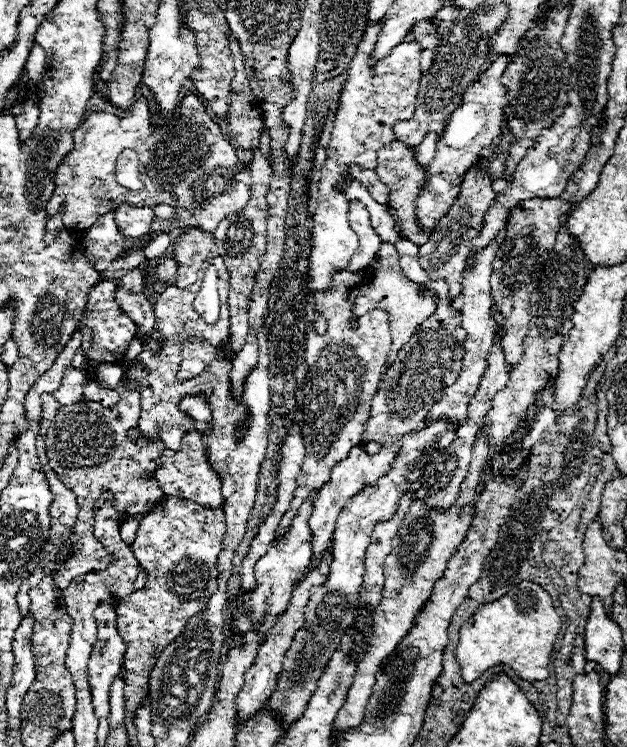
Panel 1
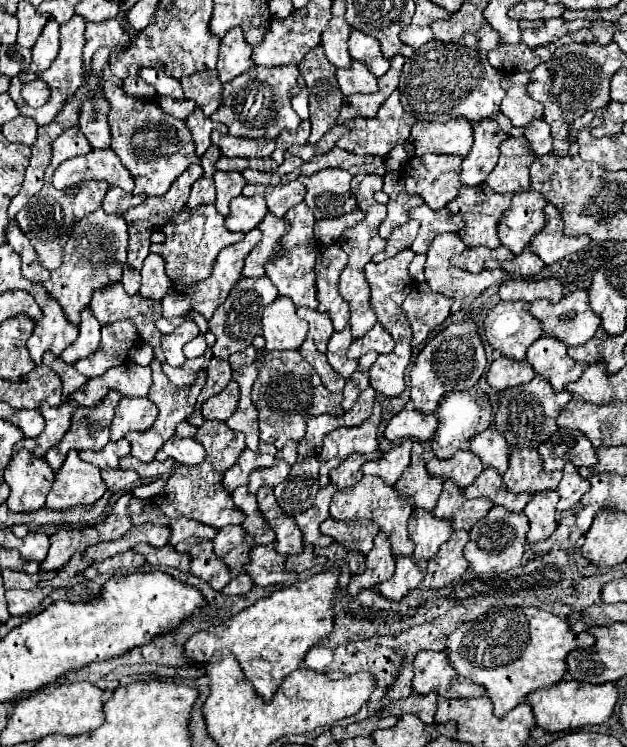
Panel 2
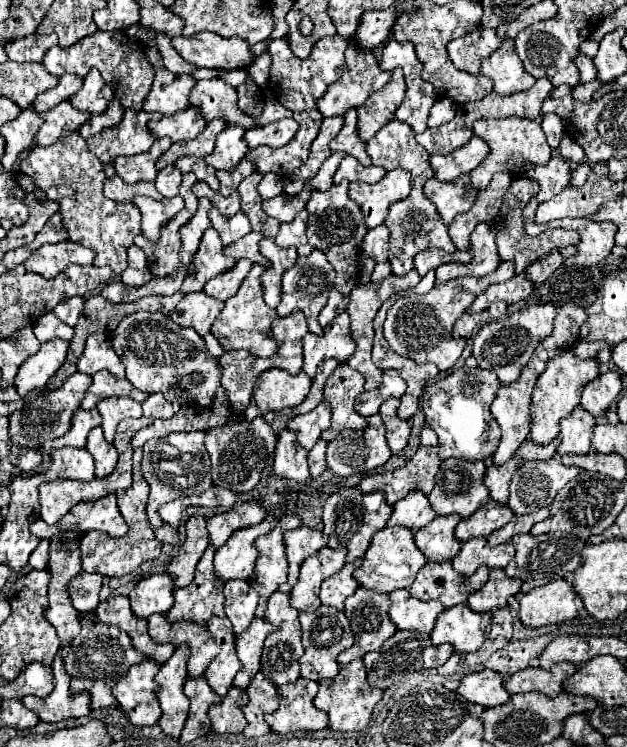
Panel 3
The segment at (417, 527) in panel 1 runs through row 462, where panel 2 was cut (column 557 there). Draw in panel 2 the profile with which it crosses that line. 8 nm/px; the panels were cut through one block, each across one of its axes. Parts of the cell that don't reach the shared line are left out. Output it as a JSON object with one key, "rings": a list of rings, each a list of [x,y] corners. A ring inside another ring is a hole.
{"rings":[[[512,450],[504,484],[510,492],[542,492],[556,490],[562,472],[544,472],[544,462],[538,450]]]}

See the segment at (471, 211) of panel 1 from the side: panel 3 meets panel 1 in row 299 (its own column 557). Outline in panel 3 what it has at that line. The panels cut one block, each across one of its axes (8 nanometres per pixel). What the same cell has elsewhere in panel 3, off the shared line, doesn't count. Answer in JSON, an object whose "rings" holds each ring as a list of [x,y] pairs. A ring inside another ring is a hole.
{"rings":[[[580,406],[572,410],[570,416],[560,420],[560,446],[556,450],[558,456],[564,454],[588,454],[590,452],[590,438],[596,418],[582,410]]]}

